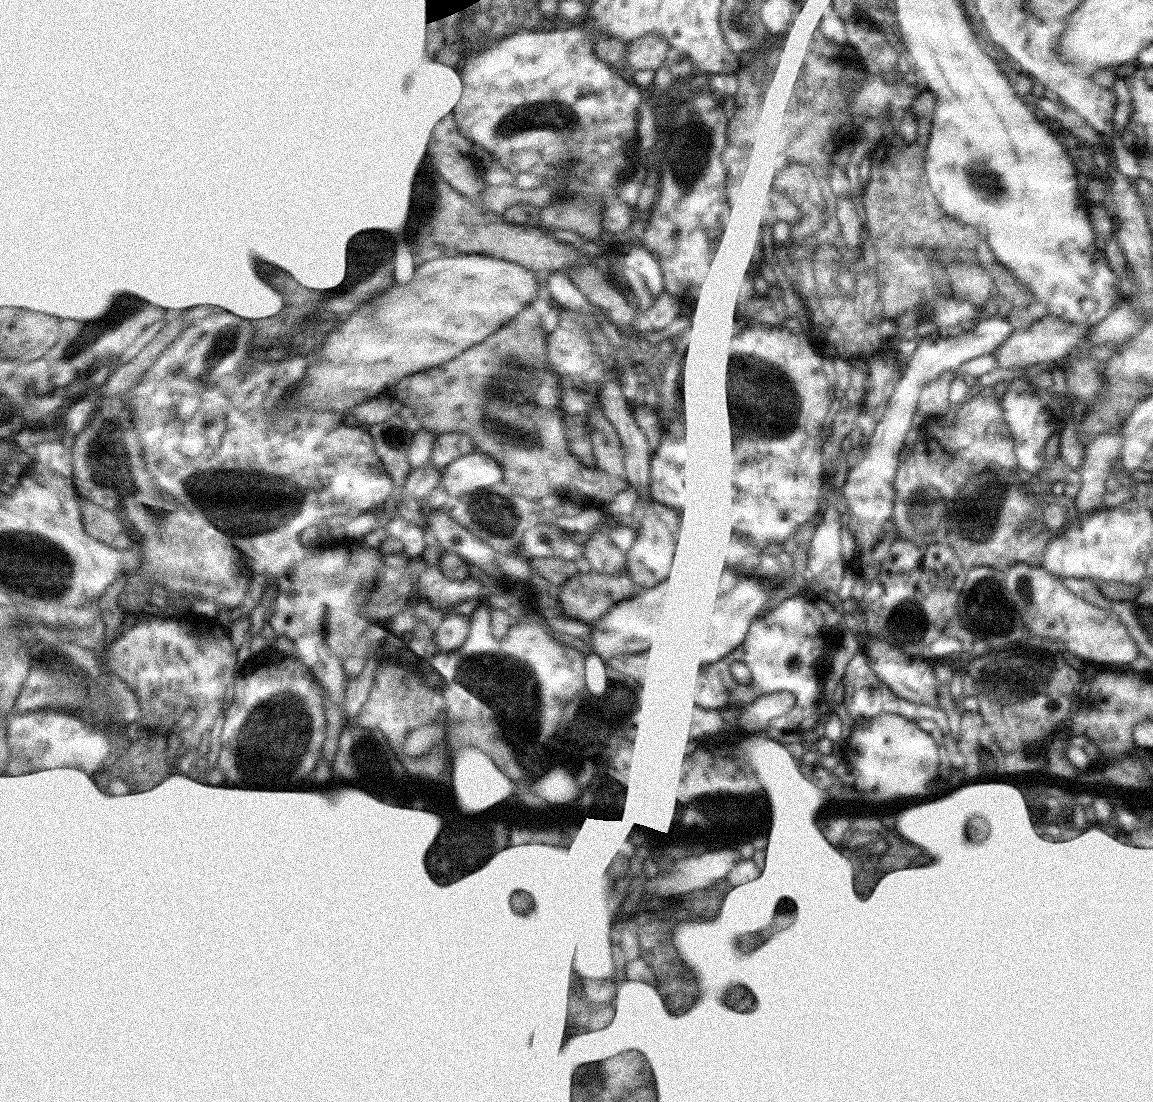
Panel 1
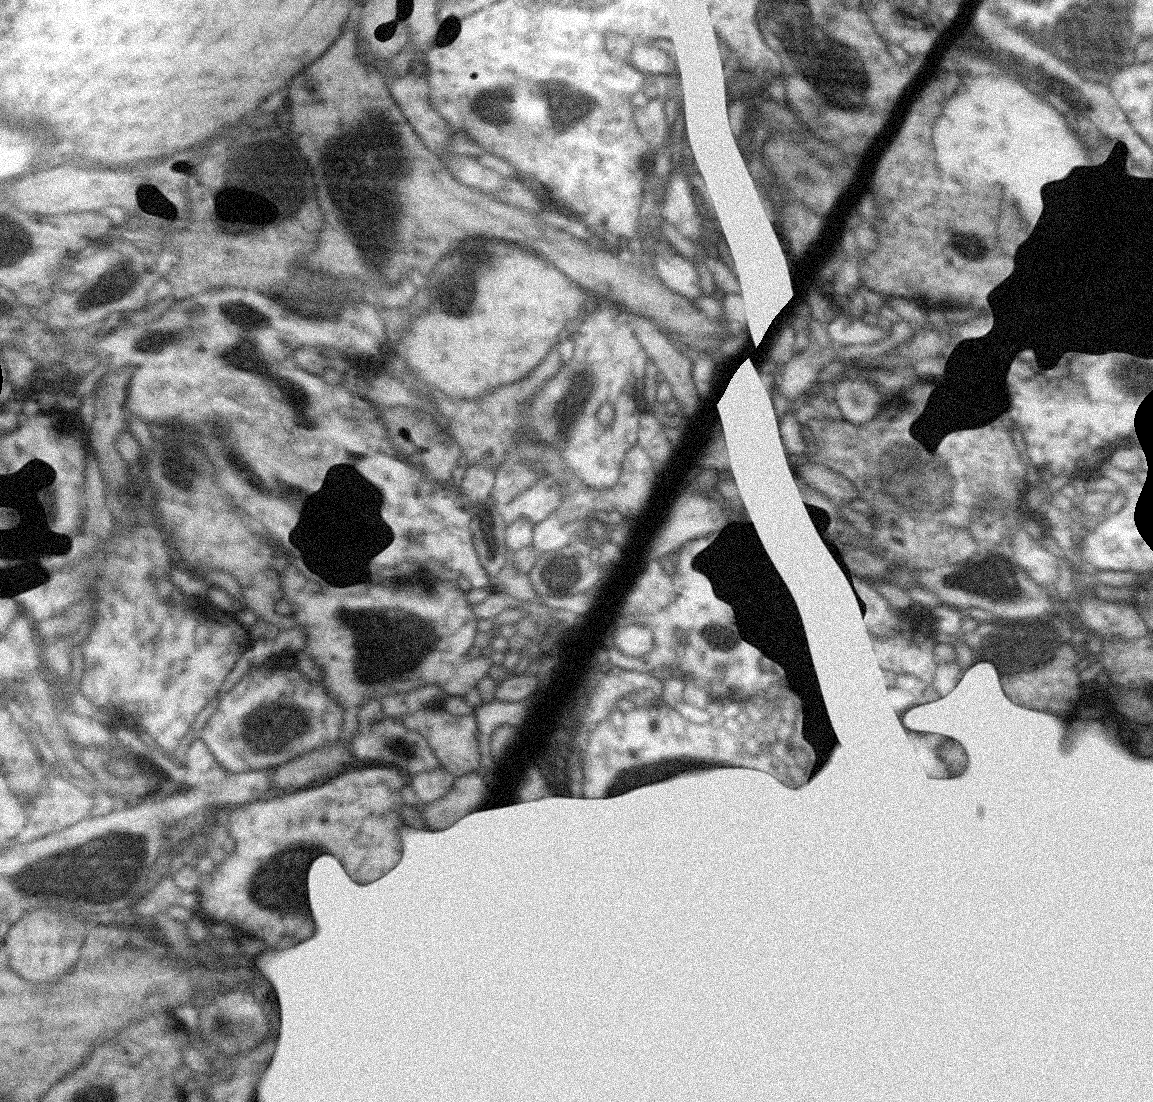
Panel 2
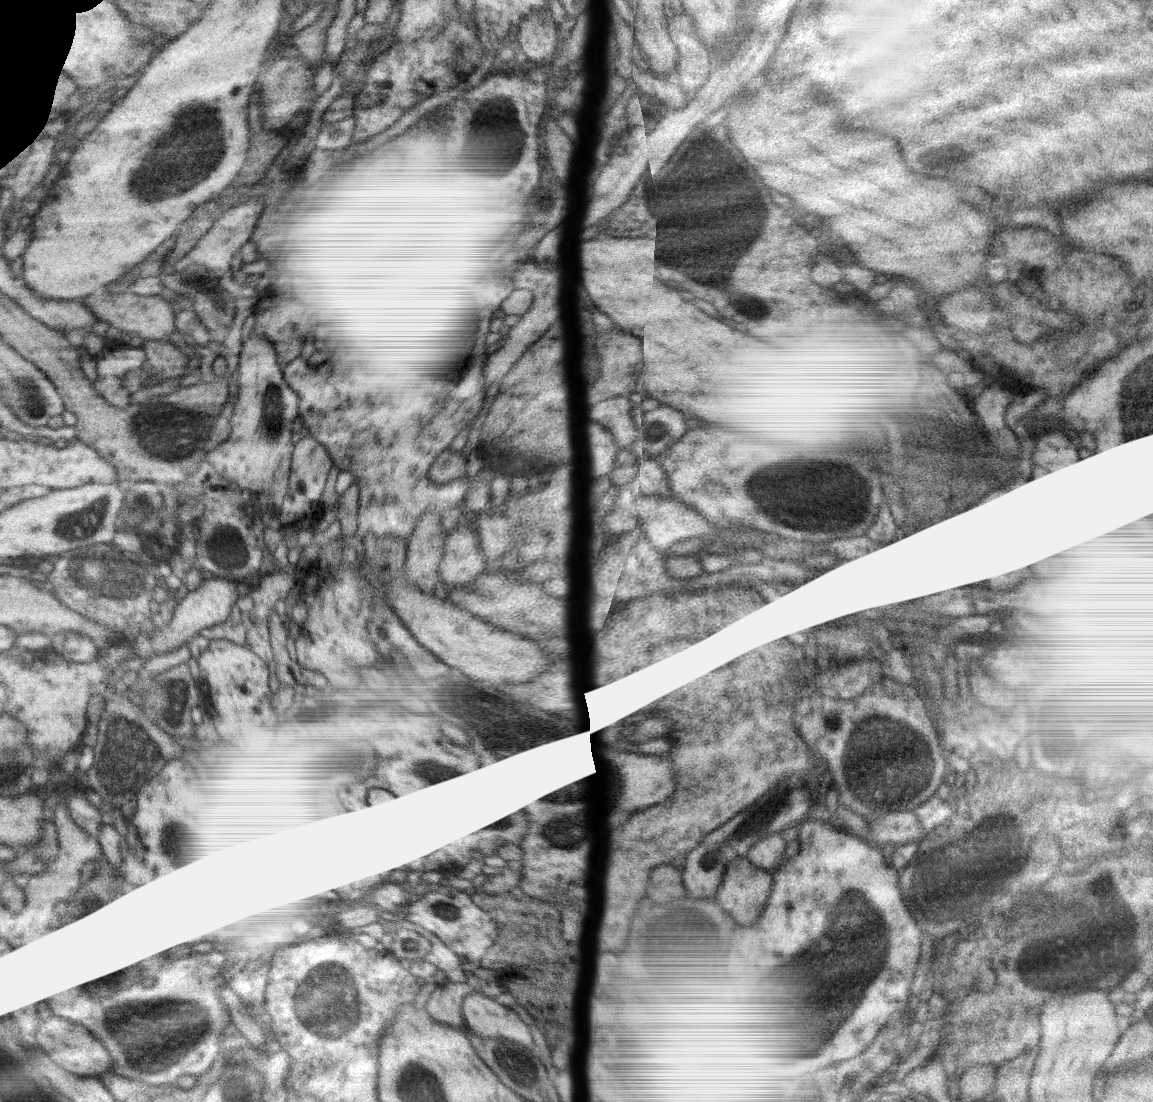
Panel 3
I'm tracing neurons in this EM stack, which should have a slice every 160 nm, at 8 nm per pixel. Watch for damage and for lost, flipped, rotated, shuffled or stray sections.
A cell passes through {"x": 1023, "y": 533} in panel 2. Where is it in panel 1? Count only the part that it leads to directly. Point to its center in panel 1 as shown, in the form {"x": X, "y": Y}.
{"x": 1096, "y": 637}

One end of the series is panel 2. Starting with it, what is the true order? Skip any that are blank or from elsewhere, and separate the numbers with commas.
2, 1, 3

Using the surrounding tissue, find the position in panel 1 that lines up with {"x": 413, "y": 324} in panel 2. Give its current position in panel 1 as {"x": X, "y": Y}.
{"x": 377, "y": 305}

